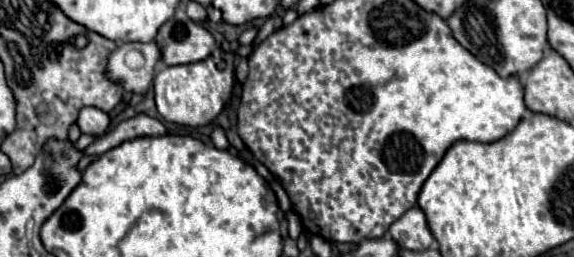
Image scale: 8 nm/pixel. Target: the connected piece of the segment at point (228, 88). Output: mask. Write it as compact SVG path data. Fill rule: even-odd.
M213 53L211 57L189 63L189 65L173 65L163 67L155 75L155 103L165 121L173 121L179 125L199 127L211 123L223 109L225 101L233 91L233 57L225 53Z

